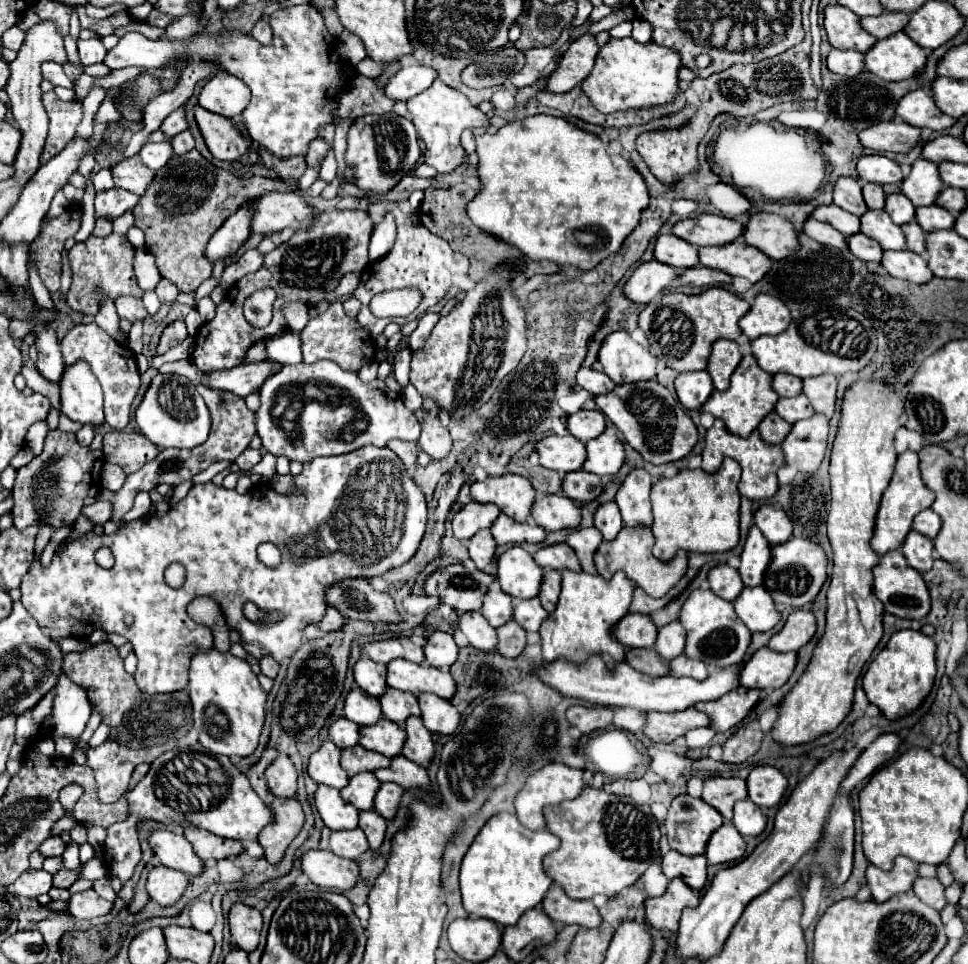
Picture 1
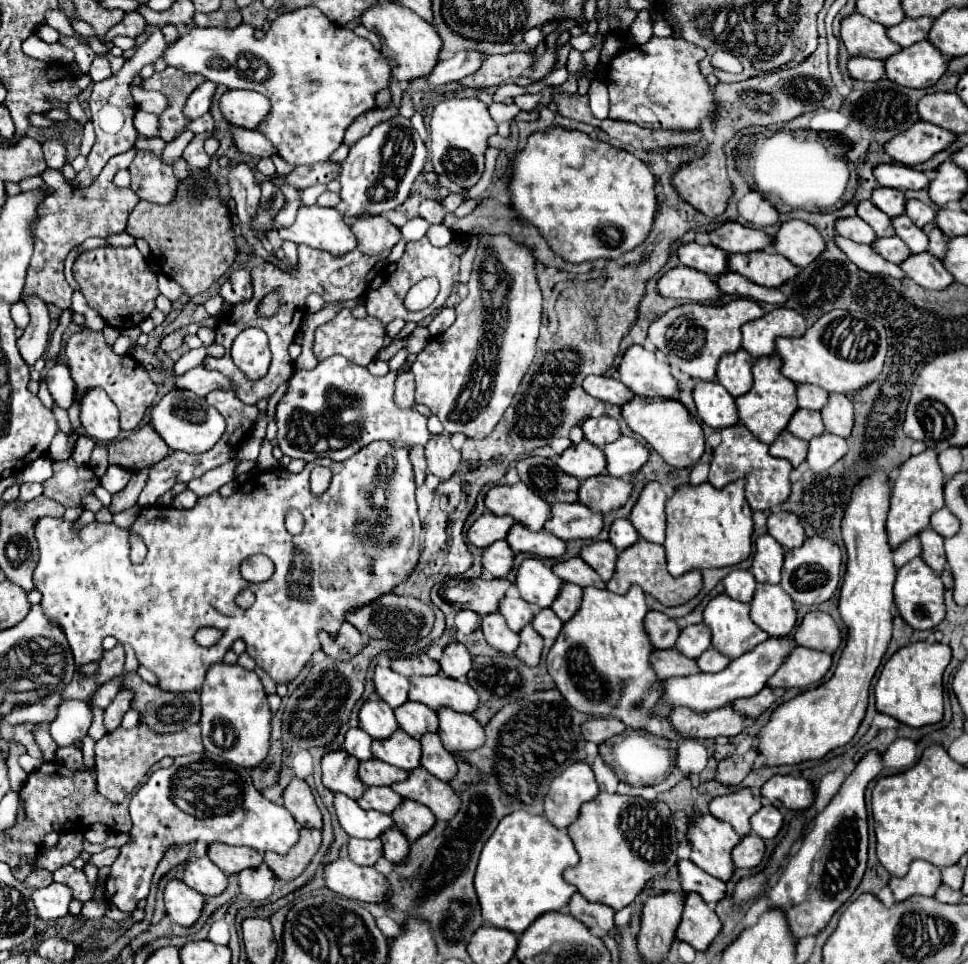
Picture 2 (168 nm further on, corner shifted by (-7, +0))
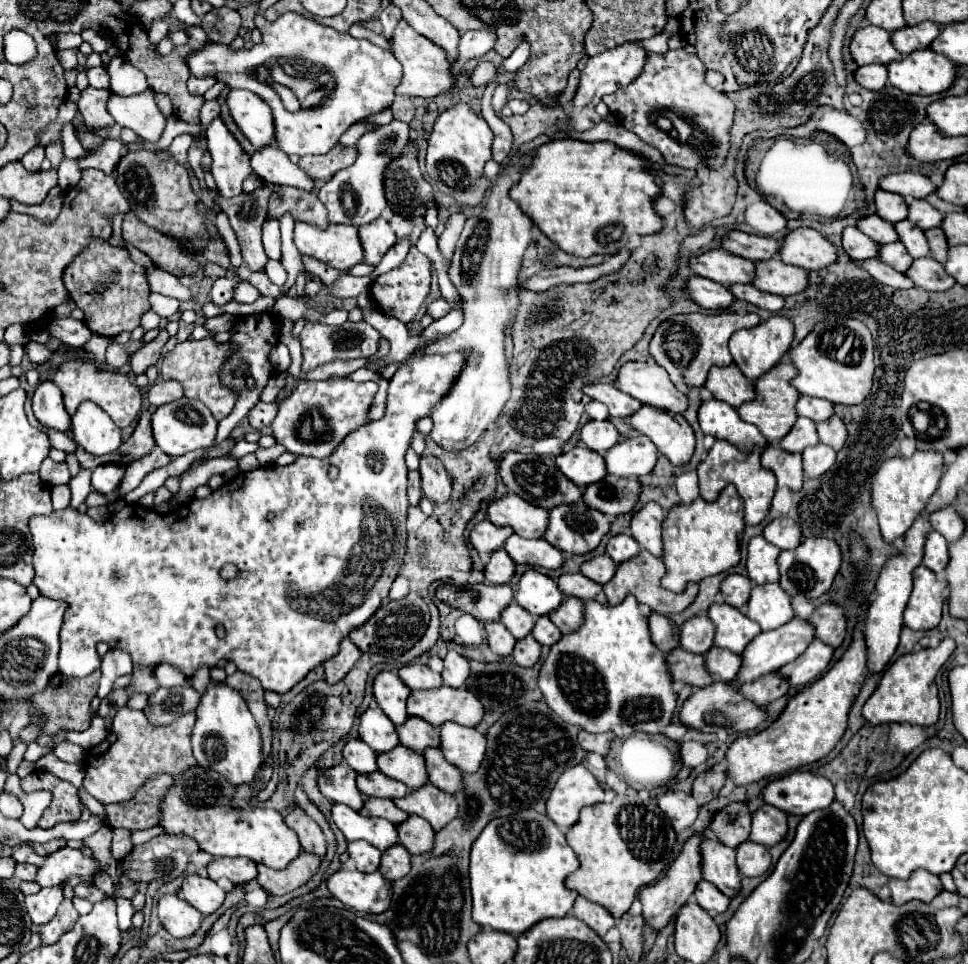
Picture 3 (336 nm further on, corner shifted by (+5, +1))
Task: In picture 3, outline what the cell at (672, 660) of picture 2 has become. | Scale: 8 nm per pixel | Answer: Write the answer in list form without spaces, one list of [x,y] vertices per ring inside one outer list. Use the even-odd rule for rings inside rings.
[[[675,648],[667,656],[667,666],[673,680],[683,680],[689,686],[709,686],[713,676],[705,668],[705,656],[685,652],[685,648]]]

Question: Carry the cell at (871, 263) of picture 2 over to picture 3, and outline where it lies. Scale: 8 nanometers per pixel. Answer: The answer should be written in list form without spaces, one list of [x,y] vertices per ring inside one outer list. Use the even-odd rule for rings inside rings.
[[[871,258],[871,260],[865,260],[865,262],[857,262],[857,266],[865,268],[877,282],[881,282],[881,284],[885,284],[885,286],[903,288],[903,290],[915,286],[905,274],[901,274],[901,272],[897,272],[897,270],[893,270],[893,268],[889,268],[889,264],[885,264],[885,262],[879,260],[879,258]]]

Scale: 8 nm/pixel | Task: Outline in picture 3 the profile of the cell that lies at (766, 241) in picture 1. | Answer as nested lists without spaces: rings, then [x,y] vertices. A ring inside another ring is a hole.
[[[797,228],[783,240],[779,256],[785,264],[801,266],[805,270],[821,270],[837,262],[837,248],[815,228]]]

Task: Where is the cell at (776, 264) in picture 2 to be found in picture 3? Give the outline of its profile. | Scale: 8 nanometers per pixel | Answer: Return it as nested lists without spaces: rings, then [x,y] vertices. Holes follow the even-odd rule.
[[[779,258],[757,262],[755,270],[757,270],[757,276],[753,280],[753,286],[769,294],[791,296],[791,294],[803,292],[809,286],[807,270],[785,264]]]

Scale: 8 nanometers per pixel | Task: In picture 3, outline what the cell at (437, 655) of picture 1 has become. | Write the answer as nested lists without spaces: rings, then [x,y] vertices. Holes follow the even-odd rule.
[[[449,650],[447,656],[443,658],[445,670],[443,670],[443,680],[451,688],[461,688],[465,686],[465,680],[469,678],[469,662],[465,656],[457,654],[455,650]]]

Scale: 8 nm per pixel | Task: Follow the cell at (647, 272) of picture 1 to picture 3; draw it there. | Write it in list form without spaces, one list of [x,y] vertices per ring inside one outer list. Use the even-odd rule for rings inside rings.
[[[691,276],[687,286],[689,286],[687,288],[689,296],[707,310],[727,310],[727,308],[731,308],[733,300],[735,300],[733,294],[729,292],[729,288],[713,282],[713,280],[701,278],[701,276]]]

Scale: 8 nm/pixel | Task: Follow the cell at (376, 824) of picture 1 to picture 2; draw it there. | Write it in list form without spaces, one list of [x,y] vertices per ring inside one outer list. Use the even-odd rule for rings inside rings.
[[[397,827],[389,829],[389,833],[381,833],[381,841],[383,841],[383,853],[391,863],[399,863],[405,859],[409,851],[409,841]]]

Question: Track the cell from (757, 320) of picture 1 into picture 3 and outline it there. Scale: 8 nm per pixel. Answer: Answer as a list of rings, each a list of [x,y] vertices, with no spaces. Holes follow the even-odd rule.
[[[773,316],[755,328],[739,330],[737,334],[733,334],[729,340],[729,350],[731,350],[733,362],[739,366],[739,370],[749,380],[757,380],[765,372],[769,372],[773,366],[777,366],[781,356],[789,350],[791,342],[793,342],[793,324],[783,316]]]

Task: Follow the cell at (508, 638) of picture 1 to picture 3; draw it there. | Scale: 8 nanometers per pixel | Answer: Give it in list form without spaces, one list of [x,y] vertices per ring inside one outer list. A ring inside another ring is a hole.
[[[527,636],[515,644],[515,650],[511,656],[519,666],[531,668],[541,658],[541,644],[533,636]]]

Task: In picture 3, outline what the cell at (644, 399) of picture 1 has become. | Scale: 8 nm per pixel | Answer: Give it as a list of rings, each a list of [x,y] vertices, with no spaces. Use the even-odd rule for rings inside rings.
[[[643,406],[629,418],[629,424],[645,434],[671,464],[687,464],[695,450],[695,434],[689,422],[681,414],[669,414],[665,410]]]

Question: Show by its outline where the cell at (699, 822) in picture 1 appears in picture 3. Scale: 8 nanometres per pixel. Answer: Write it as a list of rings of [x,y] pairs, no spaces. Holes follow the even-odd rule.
[[[705,838],[701,844],[703,878],[715,884],[725,896],[733,898],[741,890],[741,874],[735,864],[735,850],[723,846],[717,838]]]

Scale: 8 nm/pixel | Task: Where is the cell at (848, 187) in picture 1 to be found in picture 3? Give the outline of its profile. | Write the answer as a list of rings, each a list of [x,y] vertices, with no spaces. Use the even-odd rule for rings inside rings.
[[[869,216],[869,218],[861,218],[857,222],[857,228],[867,234],[871,240],[875,240],[877,244],[891,244],[891,242],[897,242],[897,232],[895,232],[895,226],[879,216]]]

